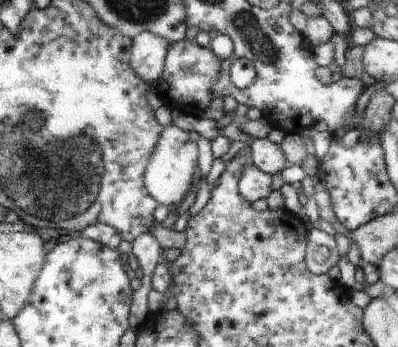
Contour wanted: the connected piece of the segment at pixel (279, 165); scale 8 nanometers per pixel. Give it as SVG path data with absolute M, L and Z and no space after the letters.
M252 137L248 143L251 148L251 158L259 170L273 175L291 165L286 160L281 146L271 142L267 137Z

